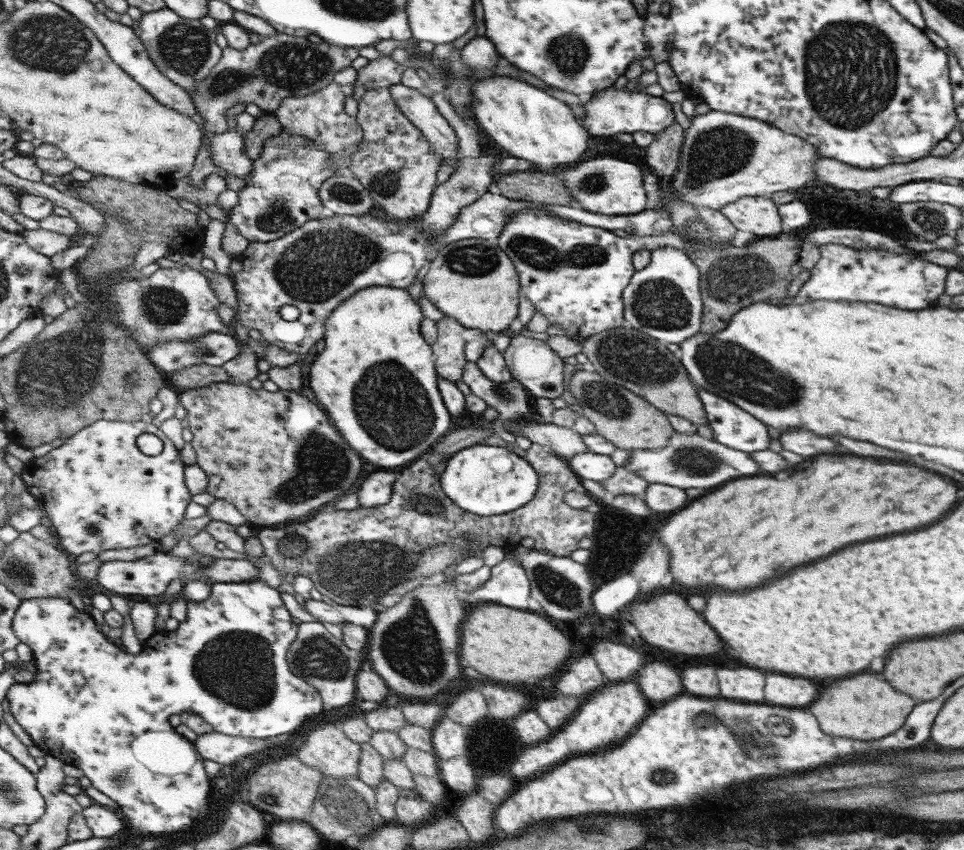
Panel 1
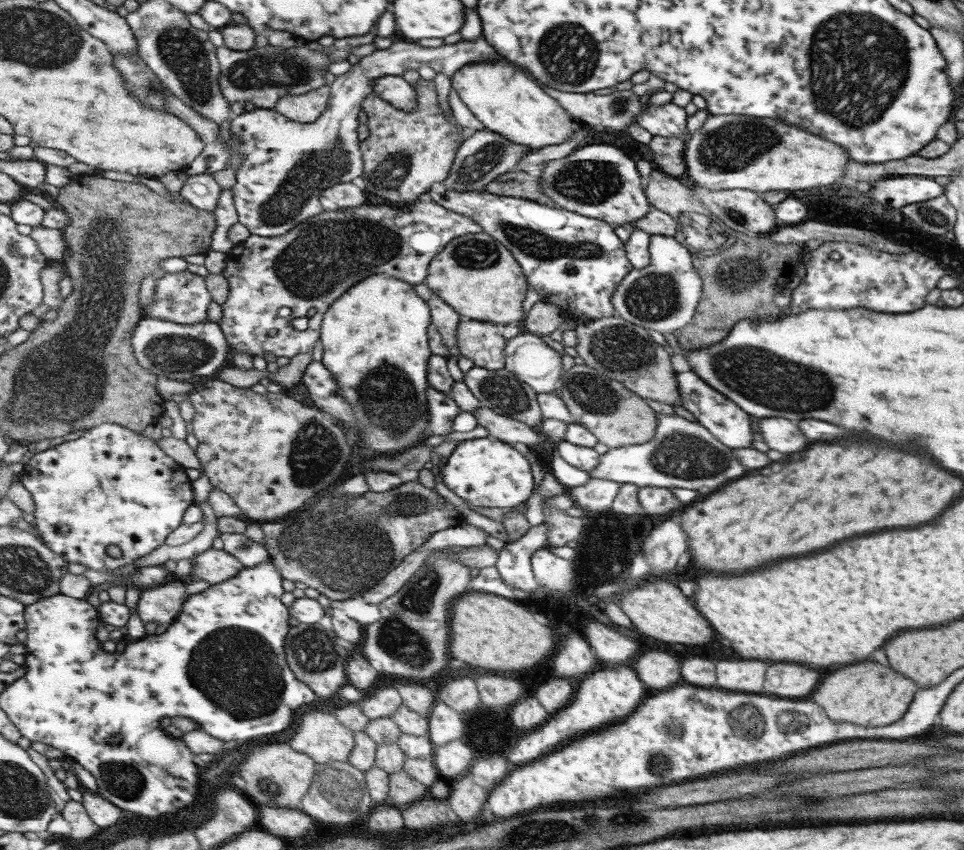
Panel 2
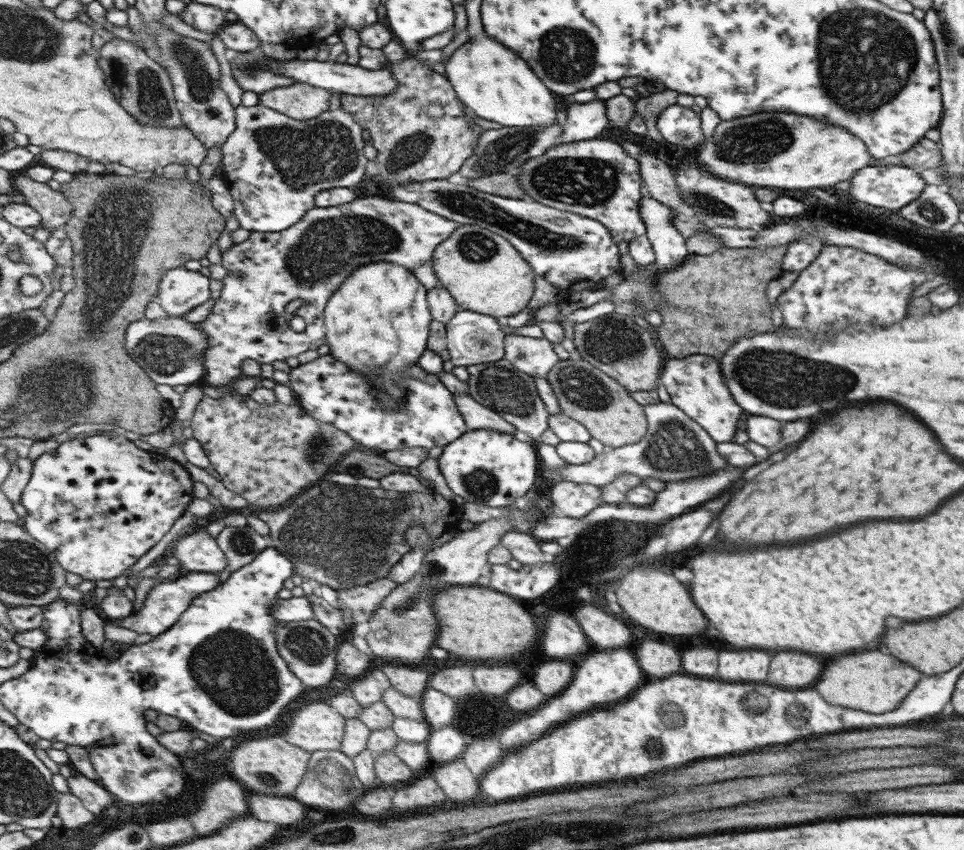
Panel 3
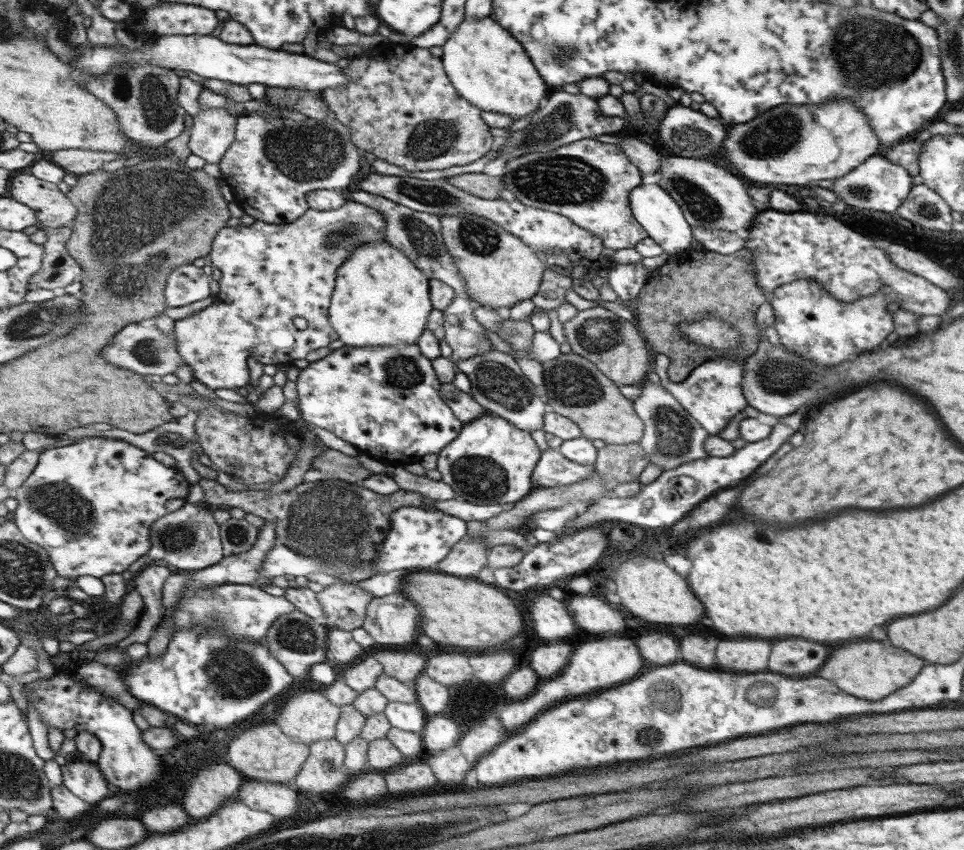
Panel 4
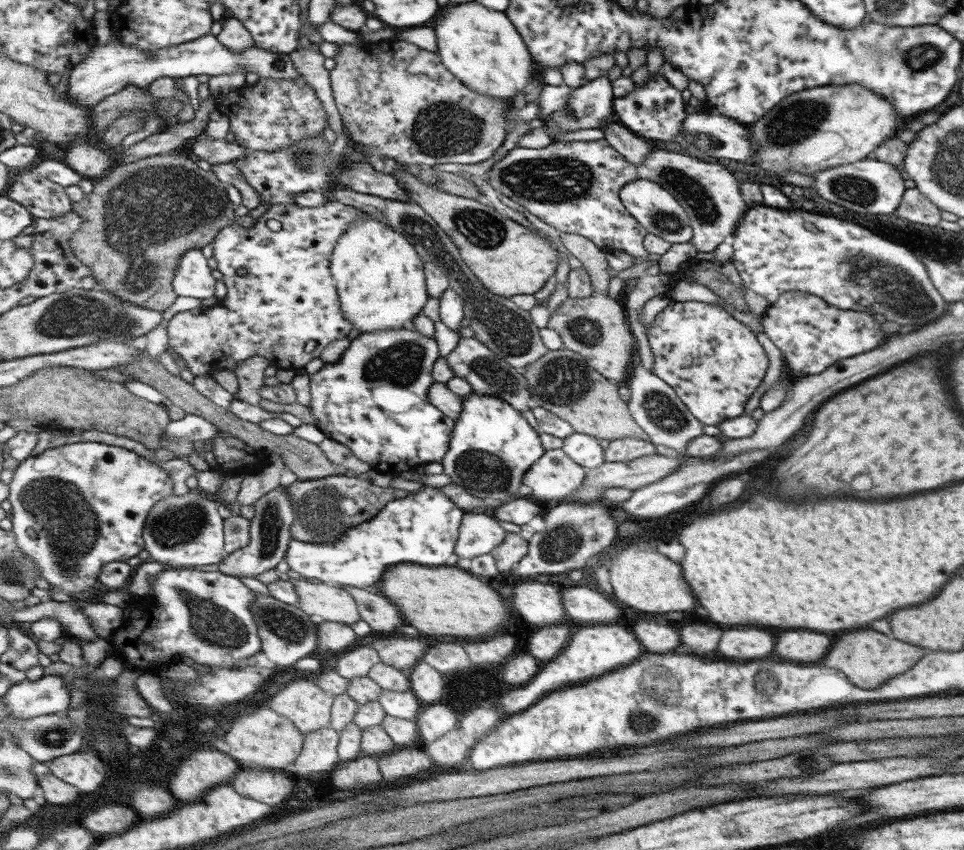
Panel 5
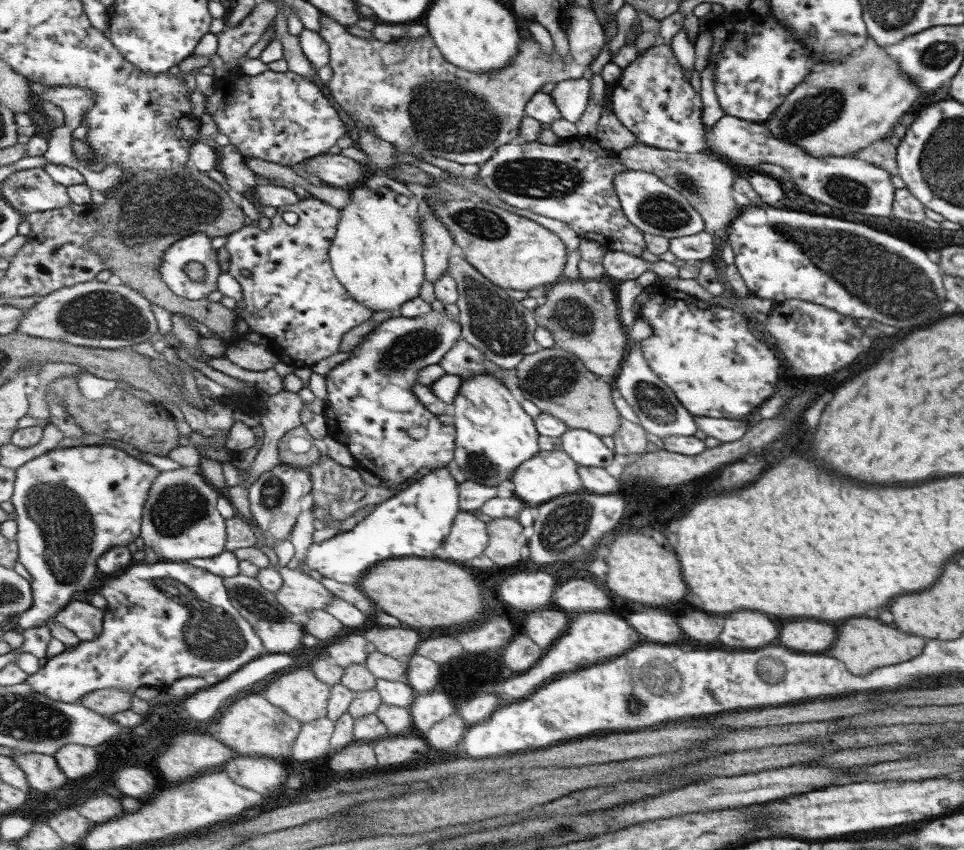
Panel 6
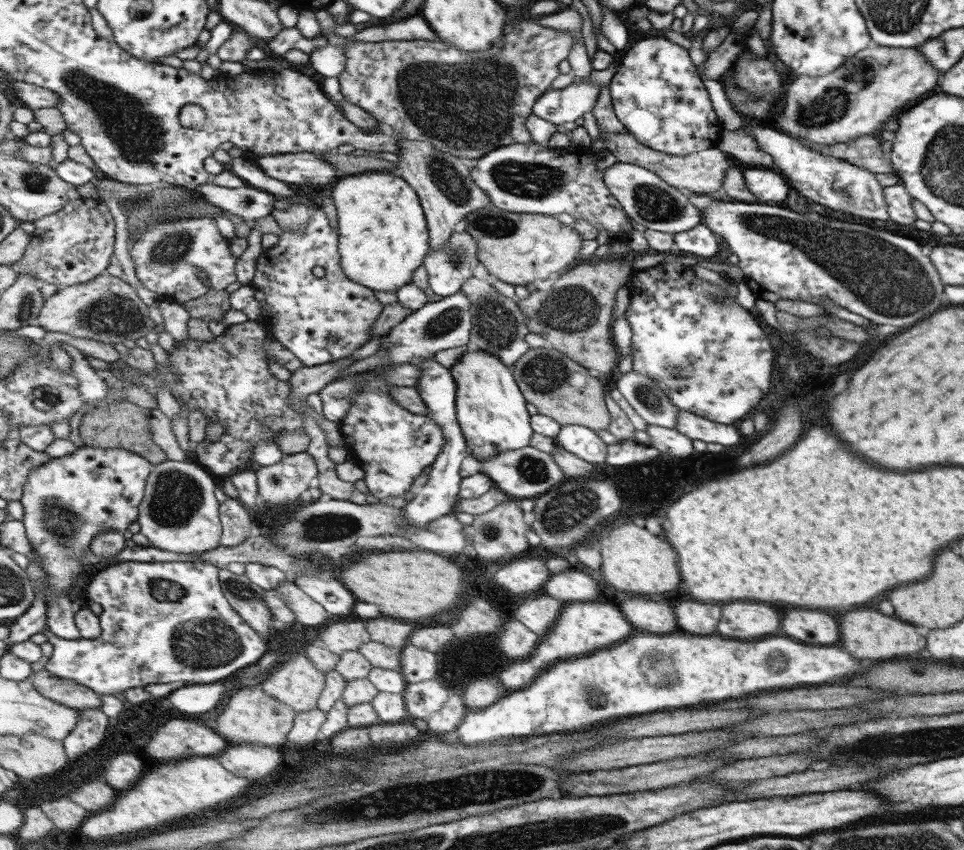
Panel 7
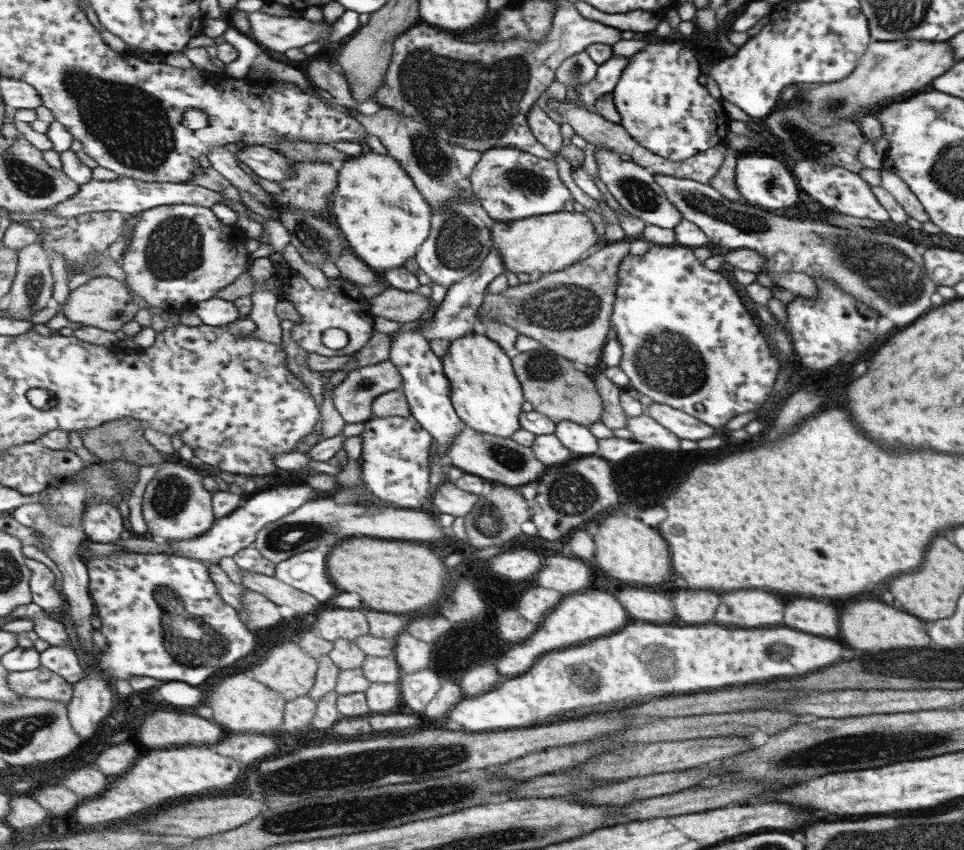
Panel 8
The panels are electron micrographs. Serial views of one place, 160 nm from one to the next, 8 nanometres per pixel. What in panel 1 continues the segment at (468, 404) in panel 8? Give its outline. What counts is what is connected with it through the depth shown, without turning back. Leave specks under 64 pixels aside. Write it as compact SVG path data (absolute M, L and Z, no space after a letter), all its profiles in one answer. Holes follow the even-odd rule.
M478 444L459 452L456 452L450 458L445 460L441 468L442 488L451 500L466 512L477 514L477 516L499 516L509 514L509 512L518 511L525 507L531 500L534 500L538 494L540 485L539 473L534 465L527 459L513 453L510 447L491 446Z

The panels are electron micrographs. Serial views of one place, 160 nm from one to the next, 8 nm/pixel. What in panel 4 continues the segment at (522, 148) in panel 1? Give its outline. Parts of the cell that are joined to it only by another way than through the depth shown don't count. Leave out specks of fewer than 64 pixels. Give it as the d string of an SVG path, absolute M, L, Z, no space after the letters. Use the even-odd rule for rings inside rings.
M493 17L464 20L442 48L451 83L463 98L485 112L506 114L517 120L535 114L552 93L521 42Z

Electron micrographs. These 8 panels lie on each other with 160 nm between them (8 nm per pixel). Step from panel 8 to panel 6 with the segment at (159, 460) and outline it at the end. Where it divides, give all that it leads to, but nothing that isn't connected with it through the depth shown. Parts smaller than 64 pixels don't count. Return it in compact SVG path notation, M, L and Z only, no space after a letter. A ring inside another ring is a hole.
M73 375L59 378L57 382L47 386L45 399L48 404L53 401L63 404L87 433L99 433L109 438L116 436L143 452L169 457L170 452L181 445L181 435L177 431L177 423L171 420L170 412L159 403L137 400L130 394L122 393L119 388L107 398L91 400L82 393L77 375Z

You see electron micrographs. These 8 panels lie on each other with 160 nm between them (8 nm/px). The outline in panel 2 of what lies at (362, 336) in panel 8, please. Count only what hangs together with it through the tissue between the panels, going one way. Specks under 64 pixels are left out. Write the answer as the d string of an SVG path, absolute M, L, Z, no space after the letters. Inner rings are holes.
M422 199L410 205L367 202L358 207L323 211L296 225L286 235L266 237L252 234L246 242L235 245L227 253L222 271L231 287L229 300L222 305L220 322L230 344L230 358L237 352L248 352L251 356L271 353L277 358L311 353L315 344L322 340L322 322L326 312L330 311L339 296L343 296L359 280L386 274L406 280L416 287L425 282L431 262L453 239L481 231L484 230L472 218ZM283 307L291 308L291 317L277 315L277 310ZM305 317L309 323L304 331L293 328L293 318Z

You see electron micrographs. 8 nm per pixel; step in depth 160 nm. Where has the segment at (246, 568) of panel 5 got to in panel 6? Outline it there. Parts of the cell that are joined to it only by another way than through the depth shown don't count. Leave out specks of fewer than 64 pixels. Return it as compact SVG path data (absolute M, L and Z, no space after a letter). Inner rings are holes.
M279 463L261 473L261 478L251 486L251 510L250 519L253 523L257 521L257 528L260 530L260 536L263 538L261 544L258 542L256 548L260 550L263 546L273 550L273 546L277 541L289 539L293 526L299 520L301 514L301 502L305 498L310 497L312 492L313 481L309 469L294 467L288 464Z

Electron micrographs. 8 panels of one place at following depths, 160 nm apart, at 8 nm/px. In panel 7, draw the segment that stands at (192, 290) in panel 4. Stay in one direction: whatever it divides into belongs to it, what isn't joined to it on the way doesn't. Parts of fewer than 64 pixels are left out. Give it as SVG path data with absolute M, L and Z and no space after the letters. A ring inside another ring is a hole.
M183 217L153 223L132 245L129 254L134 263L136 277L147 290L157 294L158 303L187 303L206 295L209 291L222 291L237 282L237 257L233 256L229 246L231 242L223 236L215 218Z

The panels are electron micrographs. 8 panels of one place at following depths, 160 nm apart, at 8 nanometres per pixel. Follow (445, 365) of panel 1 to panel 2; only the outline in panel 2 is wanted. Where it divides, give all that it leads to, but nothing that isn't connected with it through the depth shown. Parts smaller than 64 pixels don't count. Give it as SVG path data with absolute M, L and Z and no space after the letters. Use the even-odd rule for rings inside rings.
M435 295L431 302L428 302L432 311L432 323L439 327L439 332L443 335L446 345L450 348L450 356L461 357L459 346L457 344L457 327L458 324L463 321L463 317L453 308L453 306L447 305L439 298L439 295Z

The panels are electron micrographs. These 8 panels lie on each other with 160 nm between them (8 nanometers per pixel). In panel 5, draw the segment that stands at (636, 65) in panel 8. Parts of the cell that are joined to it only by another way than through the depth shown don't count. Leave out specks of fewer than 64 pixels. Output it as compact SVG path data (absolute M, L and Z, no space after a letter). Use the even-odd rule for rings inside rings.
M649 75L645 84L637 84L635 92L629 96L616 98L614 100L615 118L630 128L635 134L644 137L651 143L671 142L679 135L683 127L683 120L687 116L685 102L671 84L668 84L663 76Z

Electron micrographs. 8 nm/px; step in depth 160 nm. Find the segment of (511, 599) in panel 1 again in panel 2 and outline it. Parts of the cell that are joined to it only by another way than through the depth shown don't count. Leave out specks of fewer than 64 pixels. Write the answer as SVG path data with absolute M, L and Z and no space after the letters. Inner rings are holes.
M543 522L539 526L531 527L526 536L509 543L499 553L496 566L503 580L518 592L517 598L532 596L538 589L530 560L534 552L546 549L547 545L549 545L549 526Z

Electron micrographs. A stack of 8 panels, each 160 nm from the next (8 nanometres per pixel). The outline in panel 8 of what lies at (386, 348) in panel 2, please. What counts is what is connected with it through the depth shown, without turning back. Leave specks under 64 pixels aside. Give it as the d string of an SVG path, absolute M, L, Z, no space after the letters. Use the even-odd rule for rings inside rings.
M372 151L367 154L362 152L361 155L355 155L355 158L344 162L338 169L339 186L333 196L331 212L336 217L338 227L348 238L352 250L373 270L383 274L384 278L387 270L399 268L411 256L417 256L418 250L431 234L434 212L415 184L414 178L403 170L403 166L393 156L375 154Z

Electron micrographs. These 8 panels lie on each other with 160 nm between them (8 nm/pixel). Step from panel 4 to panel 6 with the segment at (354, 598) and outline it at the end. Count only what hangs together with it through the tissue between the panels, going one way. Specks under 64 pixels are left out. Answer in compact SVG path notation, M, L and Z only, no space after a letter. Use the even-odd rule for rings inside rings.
M289 566L279 568L284 584L276 592L278 601L289 611L306 619L313 609L323 610L337 597L320 581Z

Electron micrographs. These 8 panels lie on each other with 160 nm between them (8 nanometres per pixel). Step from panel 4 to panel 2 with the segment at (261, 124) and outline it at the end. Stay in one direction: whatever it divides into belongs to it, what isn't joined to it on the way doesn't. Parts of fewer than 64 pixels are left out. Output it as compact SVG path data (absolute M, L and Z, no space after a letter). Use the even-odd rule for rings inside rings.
M483 37L477 42L461 40L453 45L440 48L425 48L417 42L407 40L393 44L387 51L378 51L377 54L361 59L349 74L341 75L333 82L330 106L311 124L291 120L284 114L279 114L274 109L255 108L244 111L231 120L230 132L241 140L242 143L233 147L241 155L242 162L236 170L236 183L231 187L234 192L236 209L240 223L244 224L253 235L281 236L293 230L296 225L305 222L311 217L320 215L324 210L321 203L322 192L331 186L342 182L360 182L363 176L363 151L362 142L359 141L359 112L366 99L374 93L375 79L383 75L403 76L407 70L421 70L423 66L431 66L437 73L443 73L449 78L465 68L467 64L477 62L507 62L501 54Z

